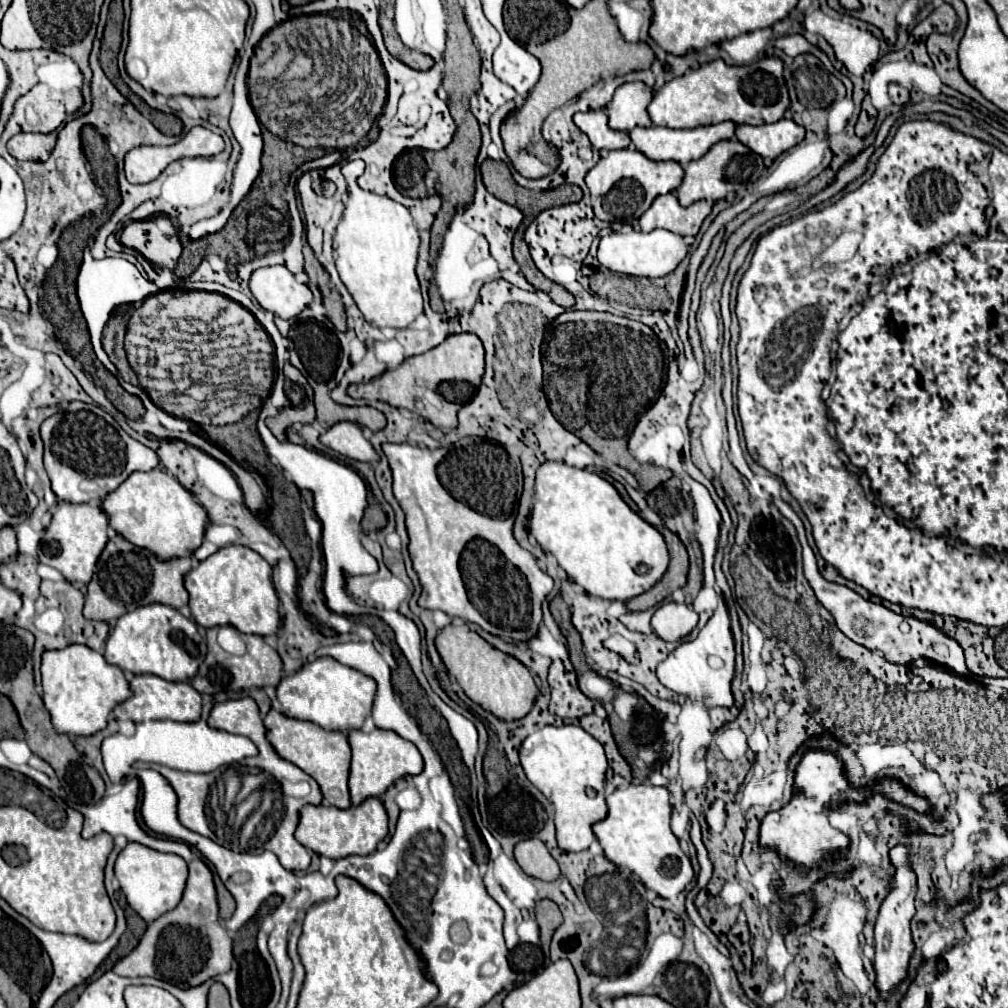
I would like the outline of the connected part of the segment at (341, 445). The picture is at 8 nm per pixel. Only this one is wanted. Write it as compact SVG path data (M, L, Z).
M341 421L341 423L333 425L327 433L323 433L319 437L319 441L325 447L329 447L329 449L345 455L345 457L351 457L355 461L367 461L367 463L379 461L379 455L375 453L371 443L363 437L361 427L355 423Z

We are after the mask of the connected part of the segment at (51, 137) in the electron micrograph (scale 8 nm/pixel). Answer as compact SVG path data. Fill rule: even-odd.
M19 133L9 139L7 149L19 161L47 161L57 143L57 133Z

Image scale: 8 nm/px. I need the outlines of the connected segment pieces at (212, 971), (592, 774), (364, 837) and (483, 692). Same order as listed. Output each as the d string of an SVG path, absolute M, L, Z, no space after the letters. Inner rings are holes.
M193 859L189 863L189 879L179 905L153 921L139 945L123 957L113 971L121 977L157 977L185 989L199 987L211 977L229 971L233 963L233 945L227 931L219 925L217 911L213 875L201 859ZM181 909L187 909L187 921Z
M547 725L531 733L523 741L519 755L527 779L555 805L555 827L559 847L565 851L585 851L595 841L595 835L591 831L593 823L607 817L607 759L601 743L577 725Z
M367 799L357 807L337 809L333 805L307 805L301 809L301 821L295 831L295 839L329 859L341 859L347 855L369 855L377 849L377 843L387 835L387 813L379 799Z
M447 625L445 629L441 629L435 639L435 647L449 675L453 675L465 695L477 705L481 705L485 711L493 713L503 721L523 719L531 711L539 689L529 669L515 657L493 649L475 631L469 631L467 625Z

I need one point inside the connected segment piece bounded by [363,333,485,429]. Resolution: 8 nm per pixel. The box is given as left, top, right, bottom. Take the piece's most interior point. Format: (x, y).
(460, 357)

